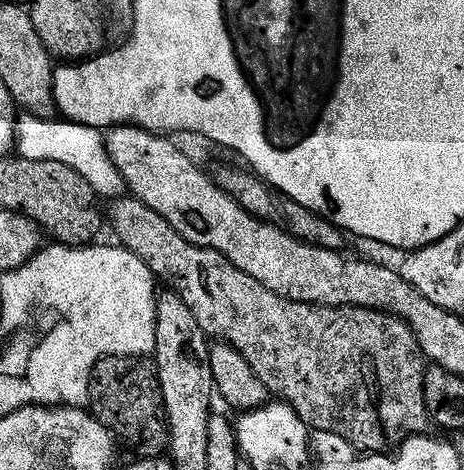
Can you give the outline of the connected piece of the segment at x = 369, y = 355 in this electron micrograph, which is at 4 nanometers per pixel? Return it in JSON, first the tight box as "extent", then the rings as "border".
{"extent":[106,193,430,453],"border":[[[124,193],[119,198],[113,198],[106,207],[106,219],[112,222],[112,231],[117,235],[119,246],[125,247],[127,251],[132,251],[135,255],[145,263],[152,271],[153,276],[165,279],[167,286],[171,290],[178,293],[178,297],[182,297],[182,301],[186,301],[186,306],[190,308],[190,313],[194,313],[194,321],[198,321],[198,325],[204,334],[216,341],[228,343],[238,351],[249,362],[250,367],[261,379],[262,385],[266,387],[277,400],[288,403],[294,409],[294,413],[298,413],[298,417],[302,417],[304,422],[314,425],[320,431],[329,431],[332,435],[341,435],[344,439],[349,439],[354,446],[360,447],[364,453],[380,453],[385,450],[384,443],[392,442],[392,445],[399,444],[401,441],[425,430],[424,426],[429,426],[430,420],[428,410],[424,407],[424,373],[418,366],[404,367],[404,358],[411,351],[414,351],[414,340],[412,338],[412,330],[408,328],[397,315],[388,315],[385,311],[376,311],[372,307],[323,307],[317,303],[299,303],[298,301],[290,301],[286,297],[278,297],[278,293],[270,293],[270,289],[266,289],[266,285],[262,285],[258,281],[254,281],[254,277],[250,277],[246,273],[242,273],[242,269],[238,269],[226,257],[222,257],[214,249],[209,247],[199,247],[190,241],[186,241],[186,237],[182,237],[182,233],[178,233],[166,221],[166,217],[162,217],[158,213],[154,213],[154,209],[150,209],[150,205],[146,205],[141,199],[136,198],[131,193]]]}

